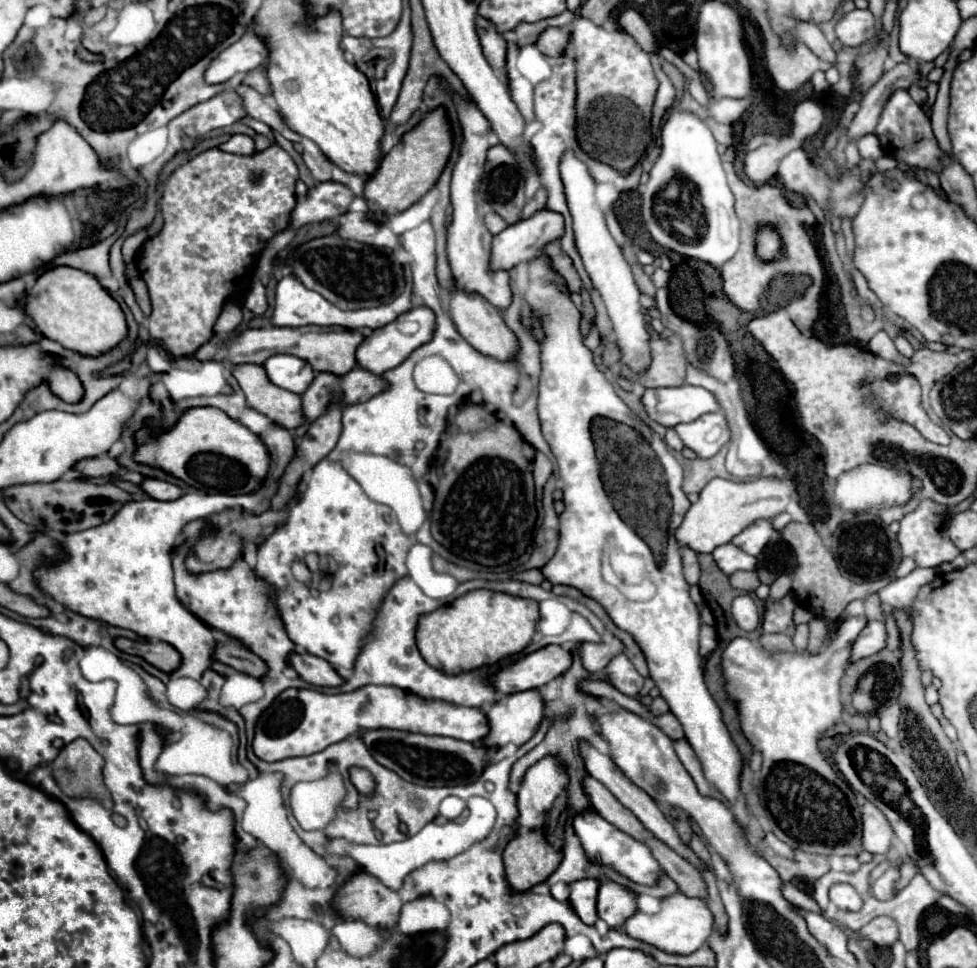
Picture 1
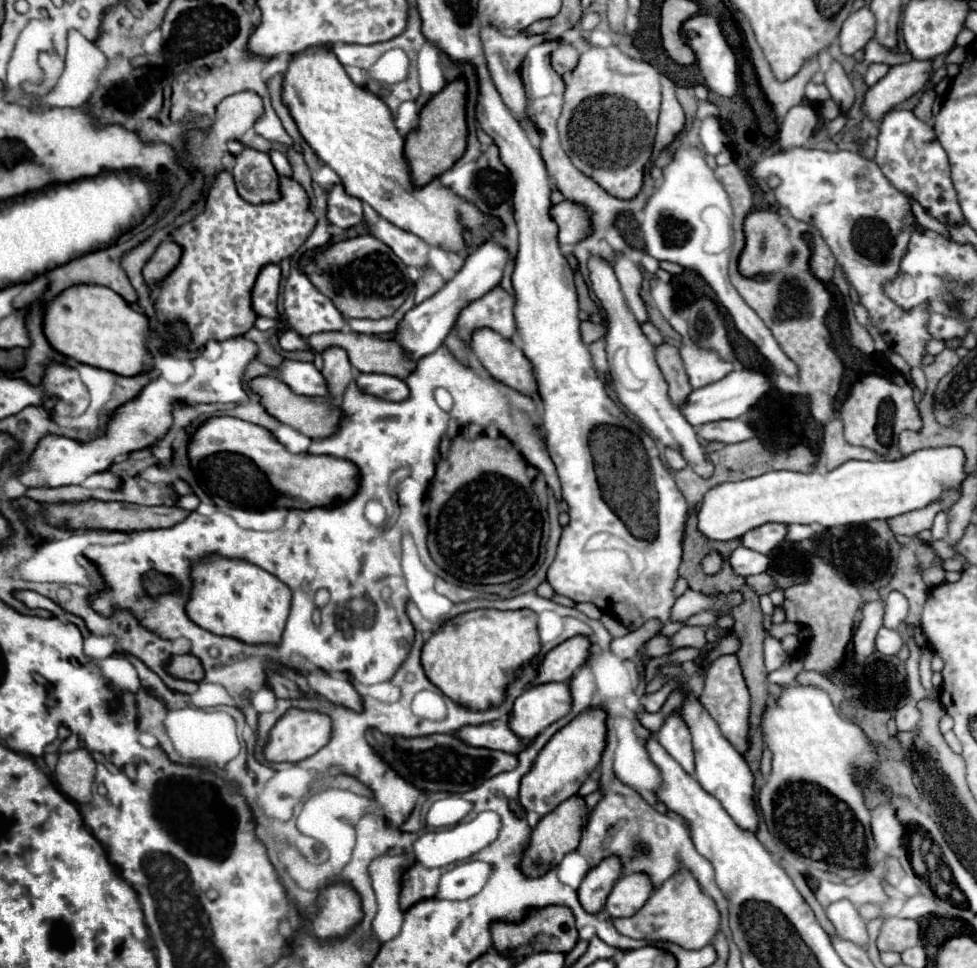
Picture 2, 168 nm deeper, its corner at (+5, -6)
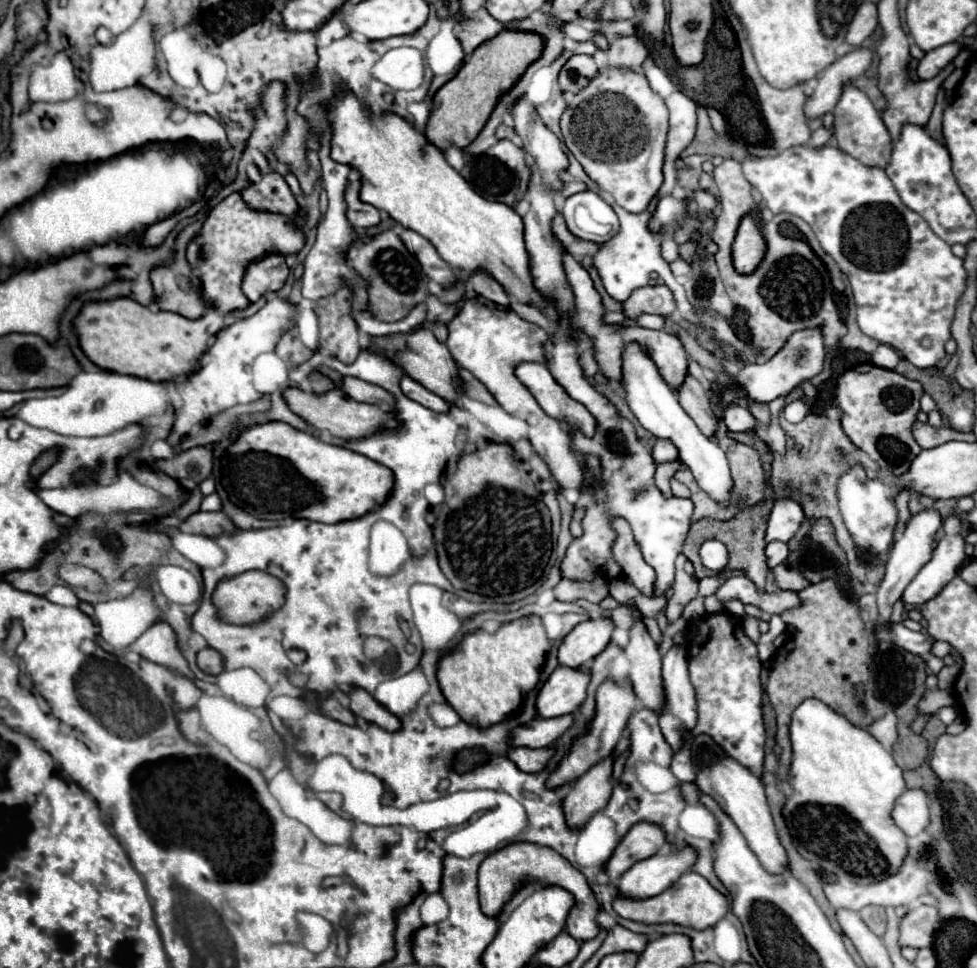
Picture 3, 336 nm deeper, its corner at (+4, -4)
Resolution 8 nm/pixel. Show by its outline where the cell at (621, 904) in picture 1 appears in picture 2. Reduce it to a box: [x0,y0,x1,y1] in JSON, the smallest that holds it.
[604,873,654,919]

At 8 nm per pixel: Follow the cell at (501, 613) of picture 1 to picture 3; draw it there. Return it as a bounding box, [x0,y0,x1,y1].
[437,615,551,727]

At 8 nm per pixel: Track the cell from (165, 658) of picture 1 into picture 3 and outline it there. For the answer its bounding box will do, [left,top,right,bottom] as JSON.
[197,647,223,675]

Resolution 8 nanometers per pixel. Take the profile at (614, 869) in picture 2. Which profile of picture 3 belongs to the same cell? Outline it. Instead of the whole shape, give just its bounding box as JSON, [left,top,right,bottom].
[605,823,667,879]

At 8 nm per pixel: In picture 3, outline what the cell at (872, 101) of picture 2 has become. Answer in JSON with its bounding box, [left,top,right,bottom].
[917,43,961,79]

